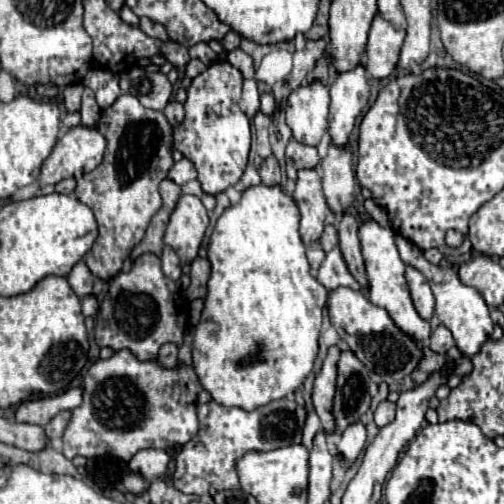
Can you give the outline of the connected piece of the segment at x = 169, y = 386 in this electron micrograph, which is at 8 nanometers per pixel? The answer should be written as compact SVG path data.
M129 350L115 352L109 360L97 360L83 378L83 402L73 410L71 422L63 434L63 454L73 460L75 456L95 458L95 456L117 456L121 460L131 460L143 448L175 448L187 444L199 432L197 420L197 396L201 392L197 374L187 364L177 364L175 368L159 366L155 360L139 360Z

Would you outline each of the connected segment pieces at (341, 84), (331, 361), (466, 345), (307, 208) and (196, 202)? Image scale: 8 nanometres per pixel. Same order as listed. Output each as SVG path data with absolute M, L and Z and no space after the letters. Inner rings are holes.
M365 68L337 74L331 86L331 112L329 112L329 136L333 146L343 148L349 142L351 130L357 116L367 106L369 84L365 78Z
M331 346L327 352L327 358L323 360L323 368L315 378L313 386L313 408L325 428L325 432L331 436L335 422L331 414L333 396L335 396L335 378L337 378L337 360L339 360L339 346Z
M397 236L397 248L399 248L399 254L401 254L403 262L405 262L407 266L413 266L413 268L417 268L419 272L423 272L423 276L427 278L427 282L429 282L429 286L431 286L431 290L433 290L433 294L435 294L435 300L437 300L437 304L435 304L435 316L439 318L439 322L441 322L443 326L447 326L447 328L451 330L451 334L453 334L453 338L455 338L457 350L459 350L463 356L469 356L469 358L471 358L473 354L477 354L477 352L481 350L483 342L485 342L485 340L491 336L491 332L493 332L493 322L491 322L487 304L483 302L481 294L479 294L475 288L461 284L461 280L459 280L459 276L457 276L455 270L451 270L451 268L441 268L441 266L435 266L435 264L427 262L427 260L423 258L423 254L421 254L417 248L411 248L411 246L413 246L413 244L407 242L403 236Z
M303 168L297 174L297 184L293 190L295 204L299 206L299 232L303 242L319 240L323 234L323 220L327 214L327 202L321 190L321 176L317 168Z
M183 194L165 230L165 244L179 254L181 264L191 264L195 260L207 226L209 216L201 200Z

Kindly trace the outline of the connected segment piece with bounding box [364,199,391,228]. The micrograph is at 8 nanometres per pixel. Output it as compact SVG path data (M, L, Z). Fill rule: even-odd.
M367 199L364 202L365 210L369 213L371 218L375 220L380 226L384 228L390 228L389 217L387 216L387 212L383 210L383 208L377 206L373 199Z

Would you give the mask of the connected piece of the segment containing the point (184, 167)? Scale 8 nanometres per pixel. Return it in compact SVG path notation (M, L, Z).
M183 158L183 160L179 160L179 162L169 170L169 178L171 178L173 182L177 182L177 184L185 184L185 182L197 178L197 170L195 170L195 166L193 166L191 160Z

